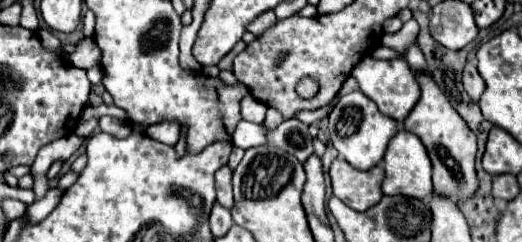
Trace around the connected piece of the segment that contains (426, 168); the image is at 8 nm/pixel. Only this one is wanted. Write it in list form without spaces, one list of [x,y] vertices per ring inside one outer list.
[[[401,129],[389,141],[389,147],[383,159],[383,167],[385,167],[385,181],[381,189],[385,195],[405,195],[405,197],[415,197],[415,199],[425,199],[433,193],[433,183],[431,183],[433,165],[427,157],[425,145],[413,133]]]

